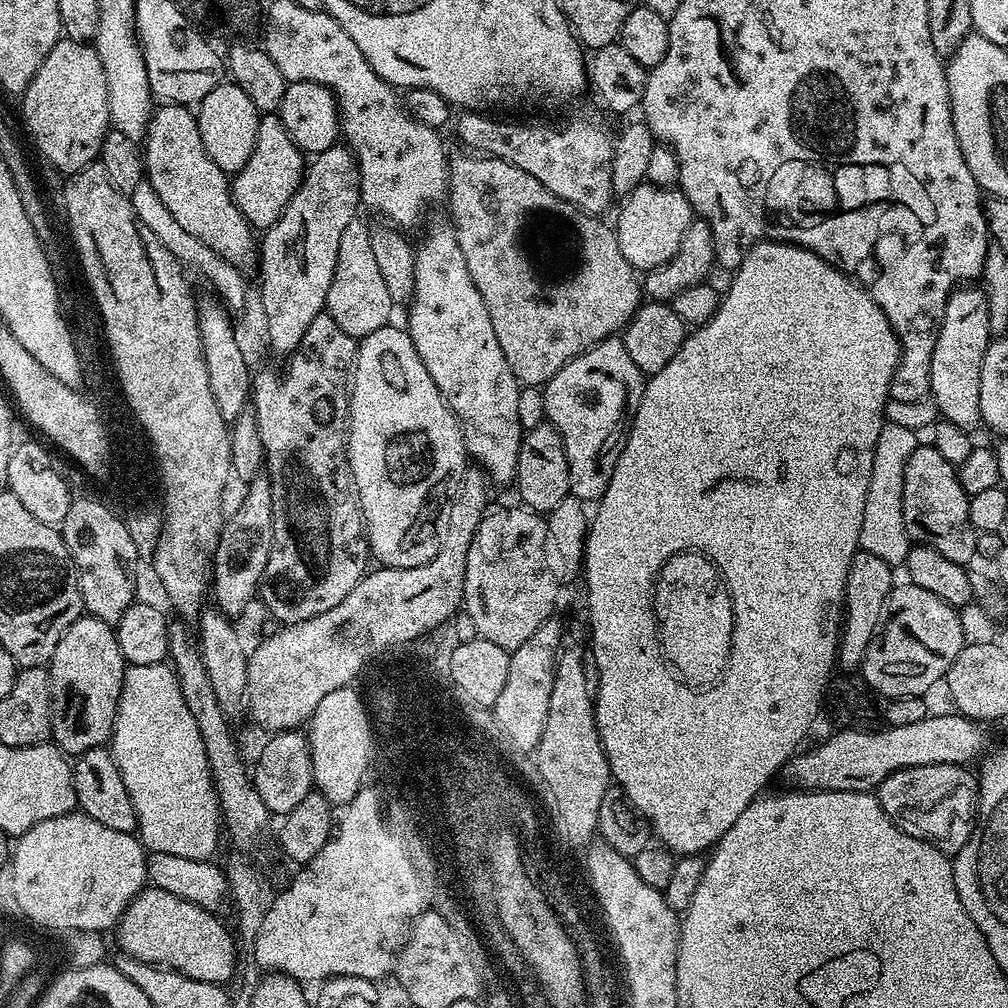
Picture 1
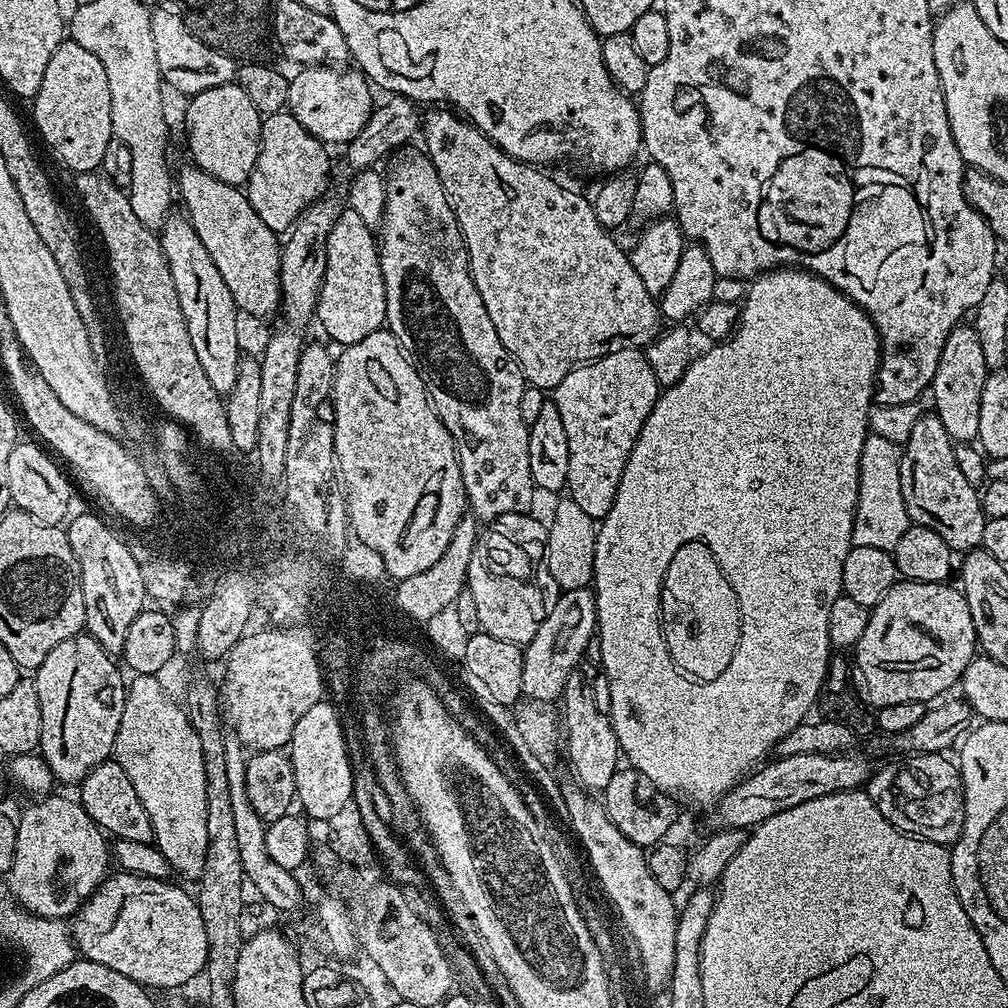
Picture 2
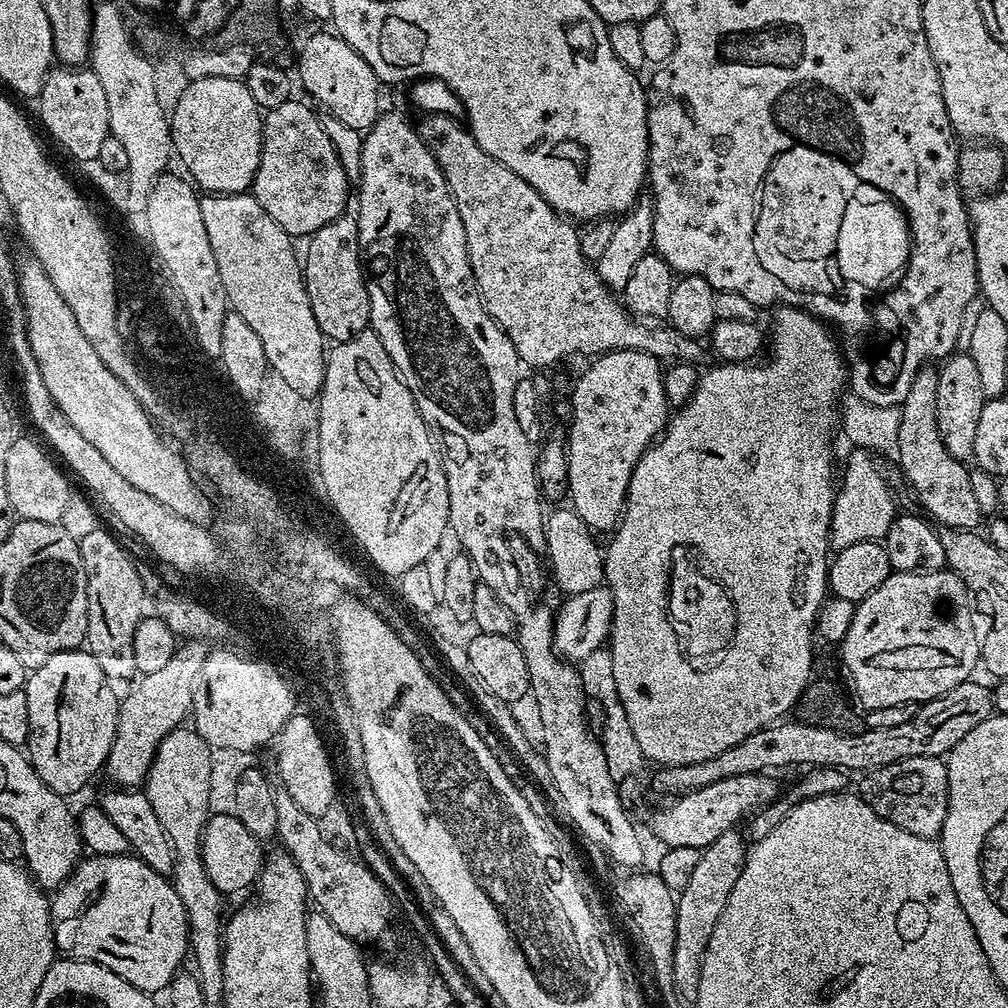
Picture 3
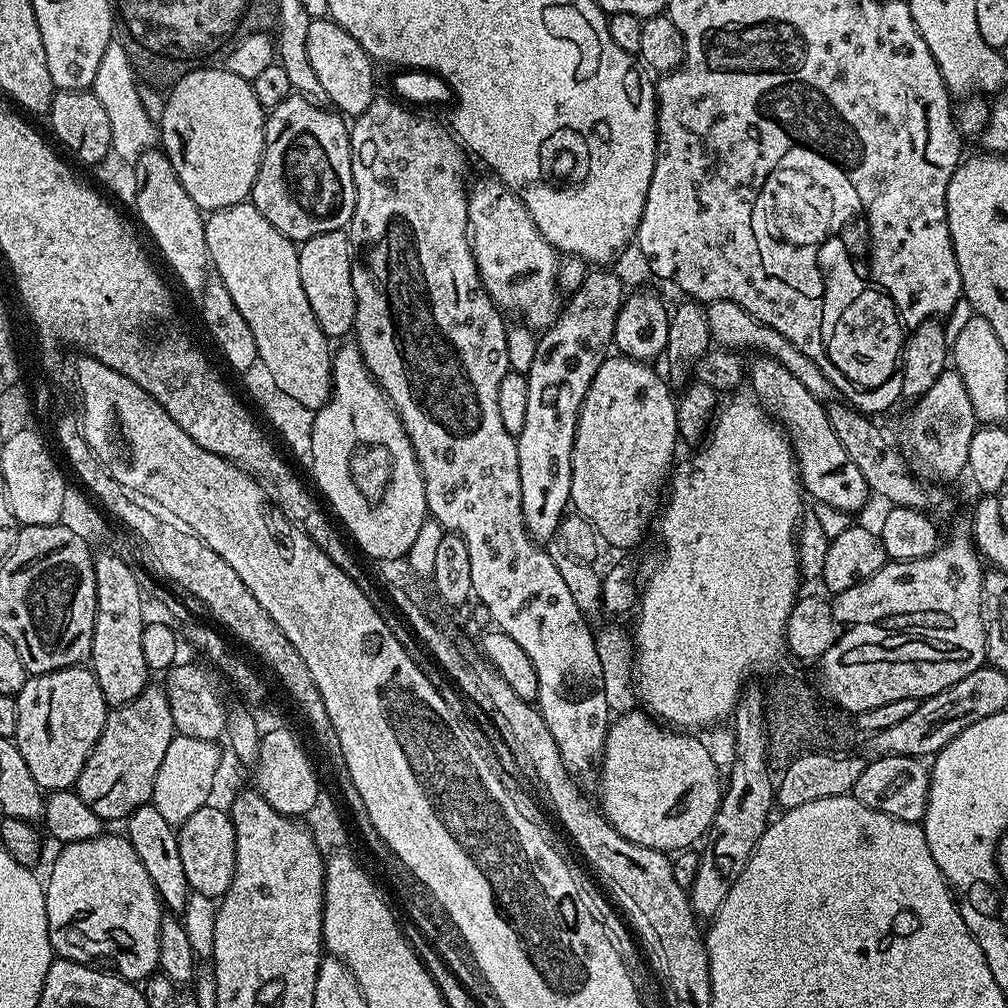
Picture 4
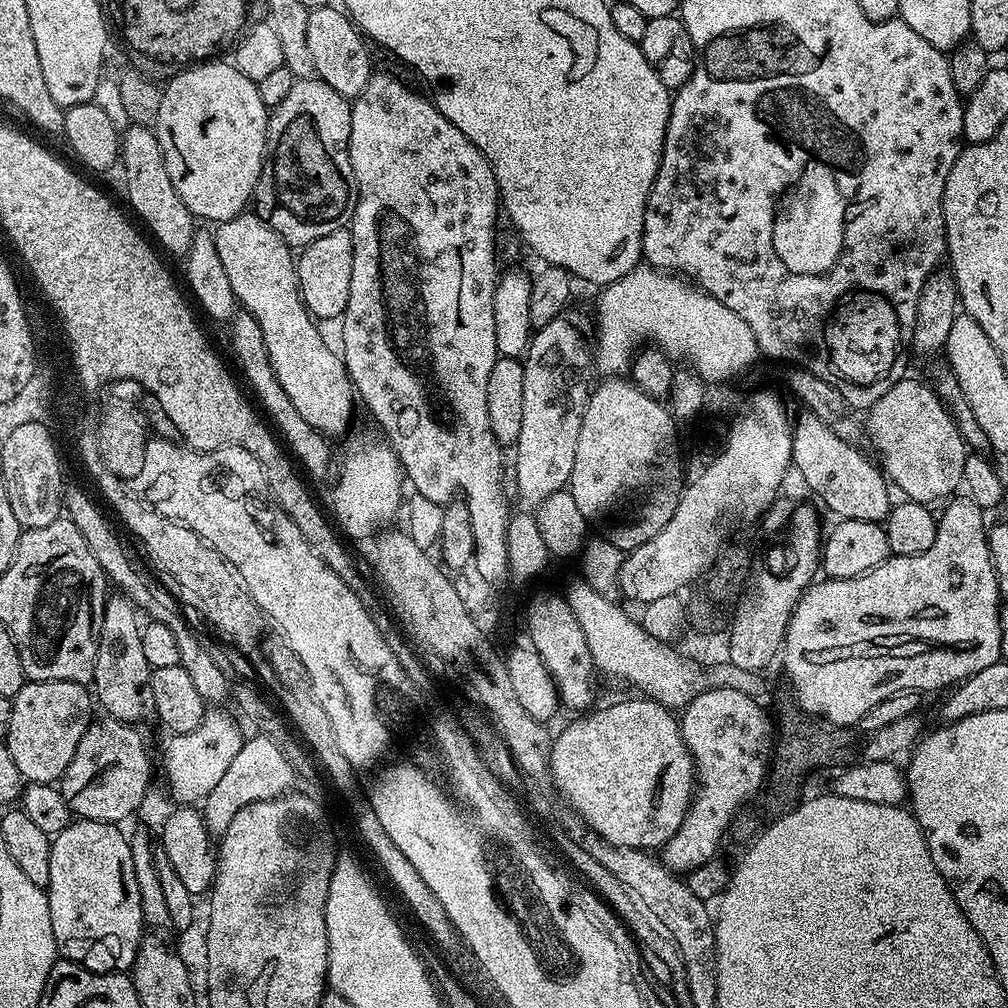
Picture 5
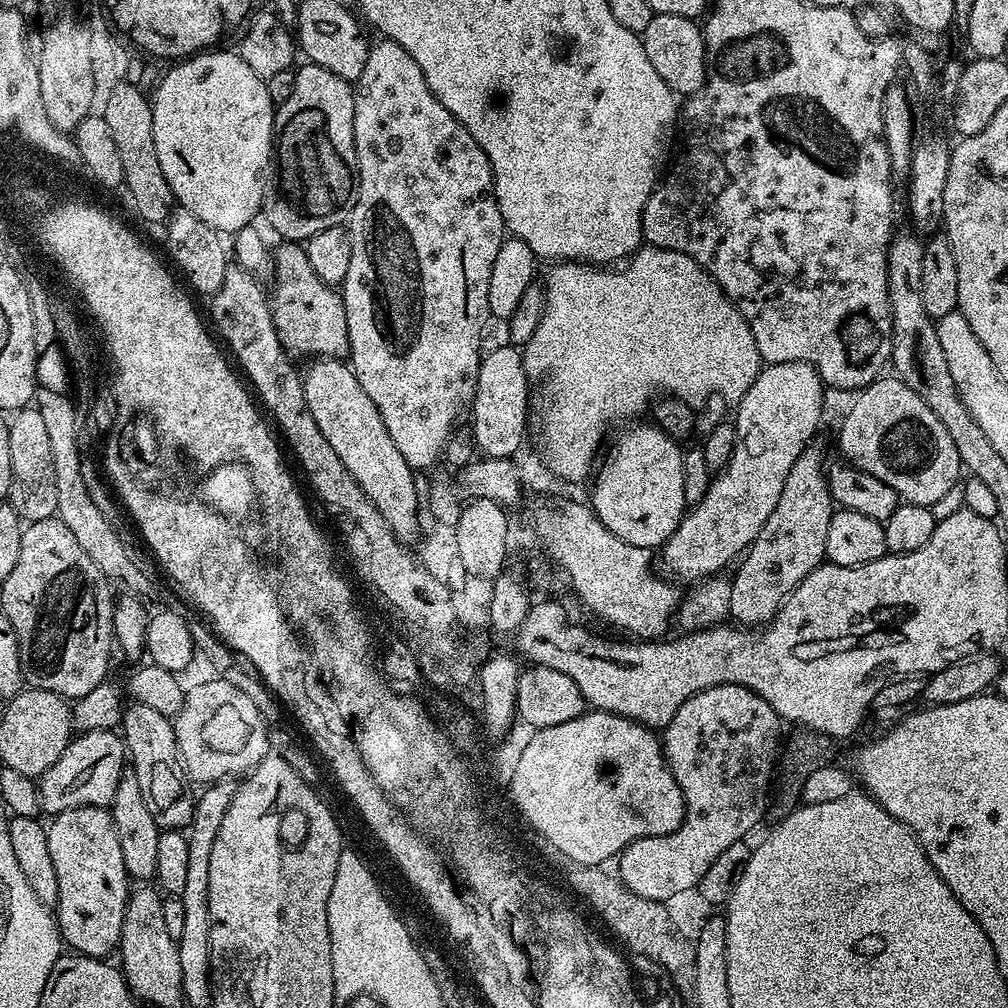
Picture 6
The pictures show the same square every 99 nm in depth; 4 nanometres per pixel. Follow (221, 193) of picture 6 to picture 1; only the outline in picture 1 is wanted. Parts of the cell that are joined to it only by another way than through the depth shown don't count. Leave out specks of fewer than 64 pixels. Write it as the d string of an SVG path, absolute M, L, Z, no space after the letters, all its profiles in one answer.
M231 82L218 85L206 98L202 98L196 112L196 121L202 134L202 146L206 146L206 154L226 174L242 171L250 154L254 154L254 142L258 138L258 126L261 113L246 98L246 90L242 90Z

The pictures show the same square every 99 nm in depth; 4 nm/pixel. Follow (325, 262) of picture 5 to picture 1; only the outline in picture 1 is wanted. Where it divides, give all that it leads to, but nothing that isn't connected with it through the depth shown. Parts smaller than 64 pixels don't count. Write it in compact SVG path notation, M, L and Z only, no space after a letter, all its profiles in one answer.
M357 218L342 230L342 242L338 242L338 262L334 266L334 282L330 282L330 294L326 311L329 316L346 330L346 334L363 338L374 334L374 330L389 327L394 302L386 282L382 279L382 270L374 258L372 228Z

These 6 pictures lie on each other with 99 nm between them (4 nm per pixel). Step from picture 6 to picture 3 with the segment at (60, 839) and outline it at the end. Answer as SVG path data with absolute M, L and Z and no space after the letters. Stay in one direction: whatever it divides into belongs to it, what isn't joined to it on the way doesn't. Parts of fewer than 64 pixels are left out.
M135 854L93 856L81 859L74 871L55 889L50 900L52 940L57 953L70 960L89 960L114 970L130 986L149 994L163 993L181 971L180 964L189 955L188 915L178 898L176 885L168 876L160 876Z

